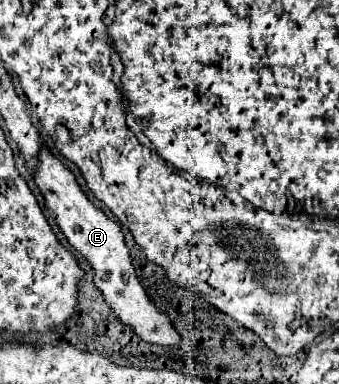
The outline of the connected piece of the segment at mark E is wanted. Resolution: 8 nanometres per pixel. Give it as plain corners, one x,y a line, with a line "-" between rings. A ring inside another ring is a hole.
43,147
43,151
39,155
41,157
39,157
37,171
33,171
35,183
41,189
47,207
55,213
57,225
61,227
67,241
95,269
93,283
103,293
103,299
107,301
111,311
117,315
117,319
121,323
131,327
131,331
139,339
143,339
147,343
153,343
153,345
163,345
163,347
175,347
177,349
181,345
181,337
175,331
175,327
171,325
171,319
155,307
155,303
147,297
143,285
139,283
119,225
113,219
109,219
103,211
99,211
85,197
79,183
75,181
75,175
57,157
53,157
47,147

